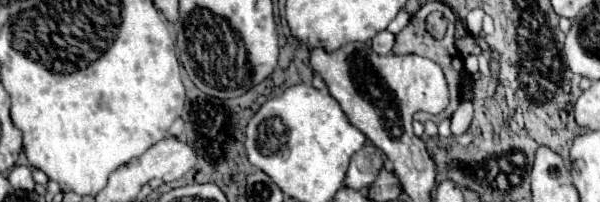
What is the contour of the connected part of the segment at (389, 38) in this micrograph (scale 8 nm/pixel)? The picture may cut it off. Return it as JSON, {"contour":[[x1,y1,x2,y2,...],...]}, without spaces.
{"contour":[[381,31,381,33,377,33,377,35,373,37,373,49,375,49,375,53,379,53,379,55,391,53,393,45,395,45,395,35,393,35,391,31]]}

